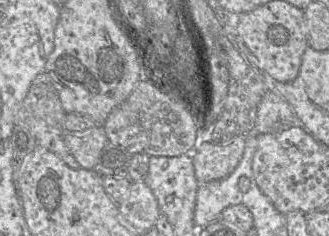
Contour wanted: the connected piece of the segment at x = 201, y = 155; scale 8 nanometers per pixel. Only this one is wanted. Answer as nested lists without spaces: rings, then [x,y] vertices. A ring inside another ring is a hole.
[[[199,132],[199,144],[196,148],[193,149],[191,155],[192,155],[192,161],[193,161],[193,167],[195,176],[199,183],[207,183],[211,181],[221,180],[225,177],[227,177],[229,174],[231,174],[234,169],[239,164],[244,148],[246,143],[247,135],[240,135],[235,138],[233,138],[230,142],[226,144],[215,144],[211,142],[202,142],[200,141],[200,132]]]

